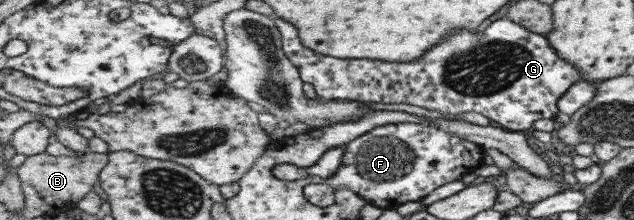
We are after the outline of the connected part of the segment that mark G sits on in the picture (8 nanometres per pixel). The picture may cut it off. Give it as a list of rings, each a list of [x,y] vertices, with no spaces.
[[[506,17],[493,22],[487,29],[480,29],[479,33],[468,29],[457,31],[457,35],[449,35],[445,43],[439,43],[429,51],[429,55],[415,59],[413,63],[323,56],[303,45],[297,26],[287,23],[283,18],[275,20],[285,39],[285,55],[299,67],[304,83],[312,84],[318,96],[327,100],[407,104],[452,116],[476,112],[507,130],[523,131],[529,129],[538,119],[552,120],[560,112],[560,99],[568,93],[571,86],[583,80],[583,72],[565,60],[565,57],[561,57],[557,49],[553,48],[549,37],[540,32],[529,31],[523,24]]]

